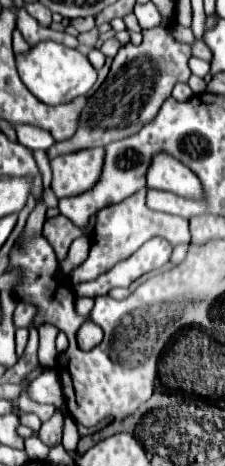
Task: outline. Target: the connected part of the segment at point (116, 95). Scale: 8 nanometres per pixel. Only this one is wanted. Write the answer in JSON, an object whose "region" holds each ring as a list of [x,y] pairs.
{"region":[[[159,26],[143,32],[143,42],[139,46],[125,44],[113,58],[107,80],[101,88],[87,100],[85,114],[81,116],[81,126],[77,134],[69,138],[69,142],[59,142],[51,148],[51,158],[65,152],[77,152],[93,146],[107,146],[109,142],[127,138],[141,130],[143,122],[149,122],[157,116],[161,104],[171,96],[171,90],[177,82],[187,82],[191,70],[187,66],[189,60],[189,44],[175,42],[167,26]]]}

